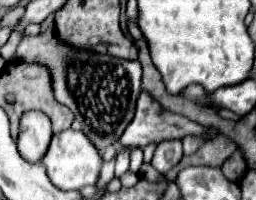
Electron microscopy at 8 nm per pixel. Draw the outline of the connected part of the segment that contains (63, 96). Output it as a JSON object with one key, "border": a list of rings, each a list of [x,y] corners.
{"border":[[[48,31],[42,37],[24,37],[16,51],[18,61],[38,61],[52,71],[54,95],[82,123],[82,131],[96,143],[98,149],[104,149],[118,141],[128,123],[134,117],[136,99],[140,95],[140,77],[142,69],[138,61],[124,61],[114,57],[90,55],[86,51],[72,51],[58,43],[56,35]]]}

